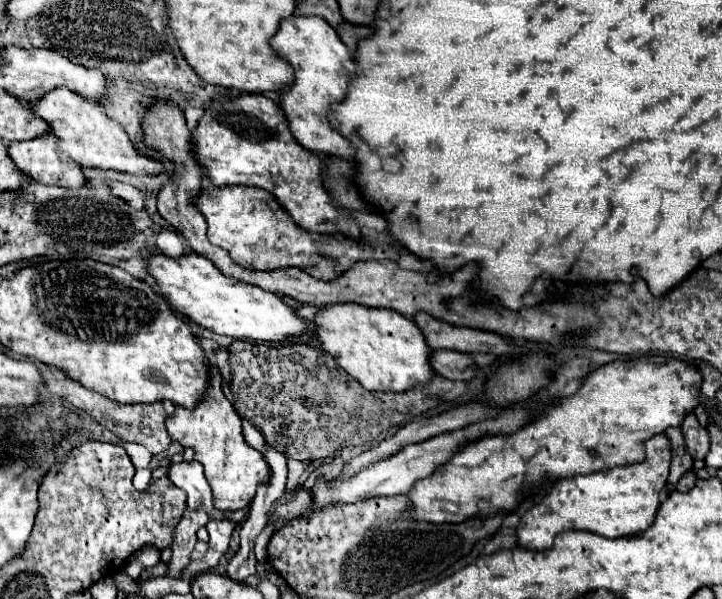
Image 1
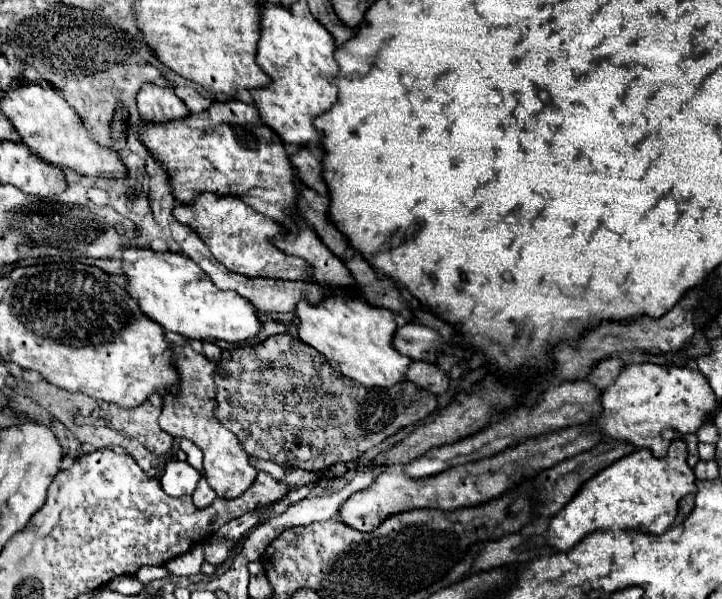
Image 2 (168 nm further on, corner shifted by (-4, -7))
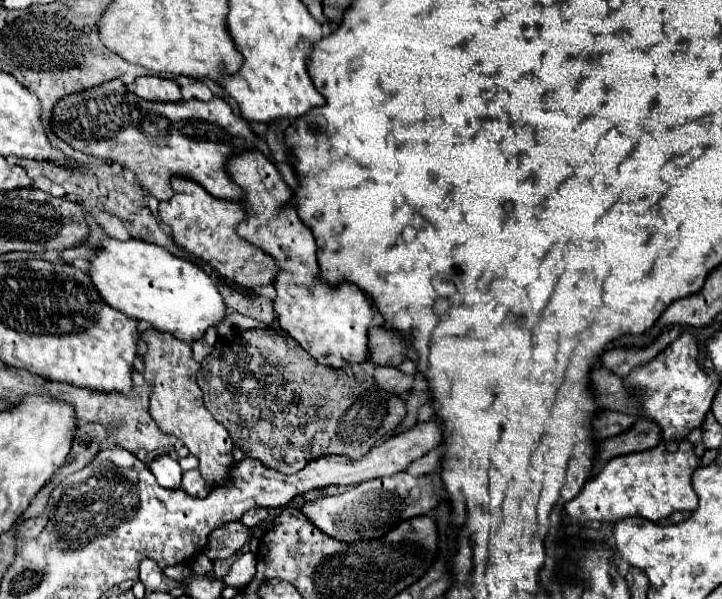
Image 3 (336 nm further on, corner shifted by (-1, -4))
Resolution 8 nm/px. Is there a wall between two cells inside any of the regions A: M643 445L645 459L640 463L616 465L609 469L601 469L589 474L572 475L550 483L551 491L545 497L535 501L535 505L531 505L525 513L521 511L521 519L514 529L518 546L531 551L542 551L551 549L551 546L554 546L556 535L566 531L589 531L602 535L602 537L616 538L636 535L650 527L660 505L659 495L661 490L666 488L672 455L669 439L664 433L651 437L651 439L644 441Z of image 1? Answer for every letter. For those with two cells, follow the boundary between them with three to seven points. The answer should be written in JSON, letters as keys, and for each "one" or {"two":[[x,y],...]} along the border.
{"A":"one"}

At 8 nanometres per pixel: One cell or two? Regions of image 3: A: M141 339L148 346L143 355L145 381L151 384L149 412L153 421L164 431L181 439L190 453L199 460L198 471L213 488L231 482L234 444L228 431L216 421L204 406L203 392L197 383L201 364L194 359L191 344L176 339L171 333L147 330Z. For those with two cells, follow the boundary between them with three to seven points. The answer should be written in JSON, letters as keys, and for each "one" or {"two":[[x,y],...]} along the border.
{"A":"one"}

